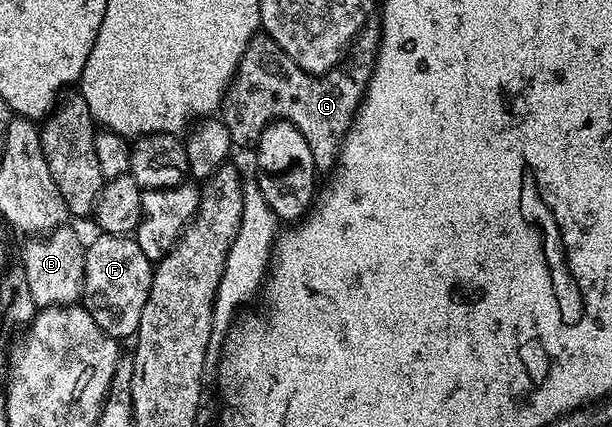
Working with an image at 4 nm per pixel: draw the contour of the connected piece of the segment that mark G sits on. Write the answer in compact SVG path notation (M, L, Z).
M371 19L359 32L347 53L347 66L332 69L329 73L314 75L303 71L270 37L258 35L251 39L243 59L233 76L233 82L221 100L219 120L227 127L234 146L256 146L263 131L273 121L290 121L307 139L311 155L318 170L334 168L341 145L350 127L357 108L365 97L365 88L377 62L381 46L381 22Z

